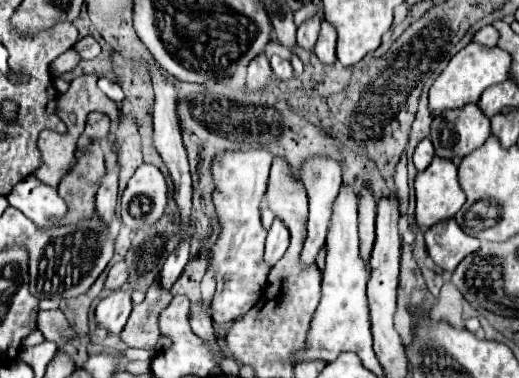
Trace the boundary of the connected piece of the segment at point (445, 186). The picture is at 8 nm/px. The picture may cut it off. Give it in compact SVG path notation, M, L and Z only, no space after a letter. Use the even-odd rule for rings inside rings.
M435 156L433 162L429 164L429 168L417 174L417 178L415 178L415 196L417 196L415 224L409 228L411 230L409 238L415 238L417 232L421 232L425 228L431 228L433 224L437 224L441 220L453 218L455 212L463 206L465 194L463 194L459 182L457 182L457 166L449 160L445 160L445 158Z

